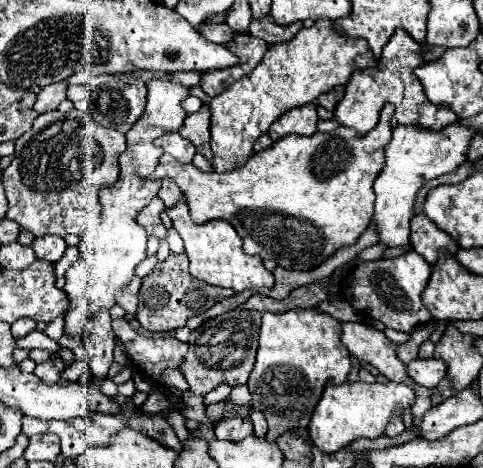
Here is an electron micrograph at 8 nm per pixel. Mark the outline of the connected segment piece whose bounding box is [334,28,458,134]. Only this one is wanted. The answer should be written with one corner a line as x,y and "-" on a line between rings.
398,28
396,34
390,38
390,42
384,46
378,66
352,74
350,82
346,84
344,98
334,110
334,118
338,118
338,122
344,126
354,128
358,134
366,134
368,130
376,126
382,106
386,102
392,102
396,106
392,126
414,124
428,130
442,130
446,124
458,120
458,116
448,106
436,106
428,102
424,88
420,86
418,78
412,74
414,68
424,64
424,58
420,58
420,50
428,50
428,46
418,44
416,40
412,40
412,36
404,28

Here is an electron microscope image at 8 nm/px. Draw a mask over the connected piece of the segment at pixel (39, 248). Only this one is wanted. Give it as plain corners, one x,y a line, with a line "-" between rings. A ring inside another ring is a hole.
40,236
34,238
32,242
32,250
36,252
36,258
40,260
48,260
48,262
58,262
66,250
66,242
60,236

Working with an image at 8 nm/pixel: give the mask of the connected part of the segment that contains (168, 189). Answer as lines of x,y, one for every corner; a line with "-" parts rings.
164,178
164,180
162,180
162,188
160,188
160,192
158,192
158,198
166,204
166,208
172,208
172,206
180,200
180,196
182,196
182,192
180,192
180,188
176,186
176,182

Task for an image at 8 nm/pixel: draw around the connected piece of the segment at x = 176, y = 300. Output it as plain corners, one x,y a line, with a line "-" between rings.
170,254
164,262
158,262
156,268
144,276
142,288
138,294
138,310
136,318
138,322
150,330
150,332
170,332
186,324
188,318
206,312
212,308
216,302
232,296
236,292
228,288
218,288
218,286
208,286
200,282
198,278
192,278
188,272
188,258
186,254

